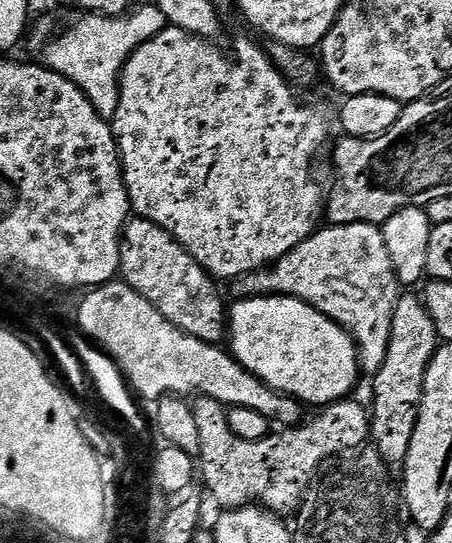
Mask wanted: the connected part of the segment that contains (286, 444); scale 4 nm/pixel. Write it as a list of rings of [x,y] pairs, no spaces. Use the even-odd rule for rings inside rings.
[[[196,396],[191,401],[192,413],[194,414],[194,426],[198,426],[198,446],[200,454],[198,457],[198,472],[204,475],[204,484],[208,492],[221,505],[224,510],[234,508],[247,508],[252,505],[267,508],[273,514],[285,514],[292,512],[304,500],[304,491],[312,484],[316,471],[320,468],[323,460],[331,456],[340,456],[351,448],[359,449],[367,445],[370,440],[370,412],[356,401],[356,398],[345,398],[337,403],[329,404],[323,409],[321,416],[316,416],[312,421],[301,423],[299,426],[280,430],[277,436],[268,436],[255,444],[252,440],[243,440],[238,433],[232,429],[228,421],[225,405],[219,404],[209,396]]]

